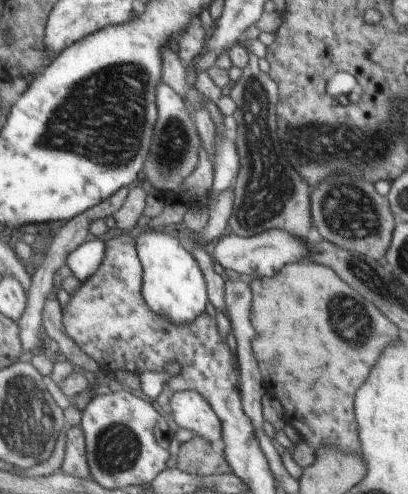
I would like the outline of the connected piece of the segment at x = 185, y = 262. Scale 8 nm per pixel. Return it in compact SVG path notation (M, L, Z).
M148 229L135 240L135 249L142 268L143 302L151 312L171 320L171 324L191 324L201 312L205 312L207 298L205 284L198 262L179 244L179 240L167 232Z

